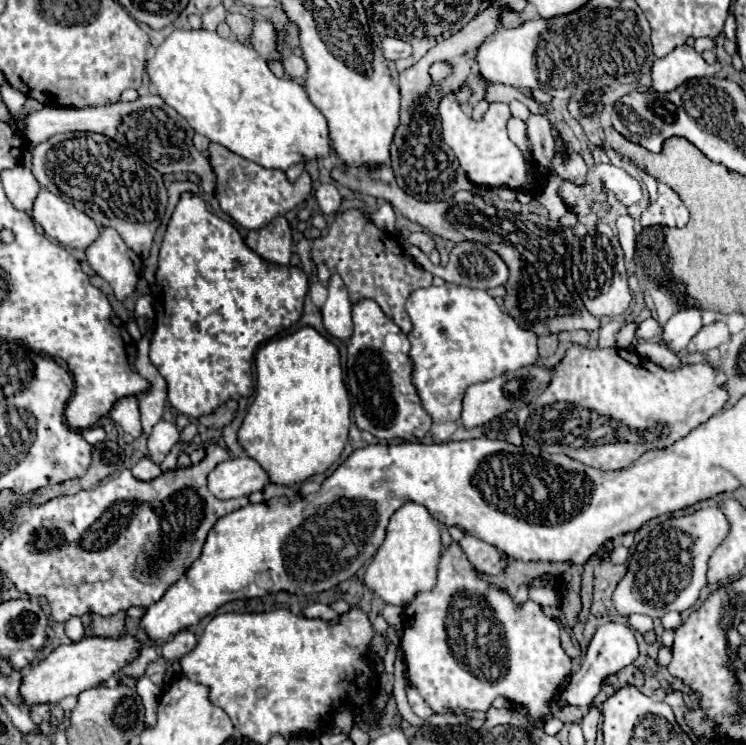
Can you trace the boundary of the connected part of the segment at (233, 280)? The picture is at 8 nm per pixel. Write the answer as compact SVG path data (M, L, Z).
M182 193L160 247L154 297L156 329L150 343L152 365L168 385L168 403L180 413L198 419L216 411L220 403L250 397L254 391L250 369L256 349L300 319L306 291L308 279L302 269L268 263L246 247L232 223L210 213L200 195Z

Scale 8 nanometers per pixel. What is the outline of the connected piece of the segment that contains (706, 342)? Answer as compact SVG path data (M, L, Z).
M714 321L710 325L704 325L694 335L694 339L688 345L688 351L708 351L708 349L714 349L714 347L726 343L728 339L730 339L728 325L724 321Z

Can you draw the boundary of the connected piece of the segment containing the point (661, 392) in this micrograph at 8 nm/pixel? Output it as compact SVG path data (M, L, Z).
M572 345L552 367L552 383L544 393L518 411L518 427L526 445L538 445L548 453L566 453L584 465L604 471L624 469L648 449L664 449L672 445L724 409L728 403L728 391L724 391L724 385L716 383L718 373L720 371L708 361L682 365L676 371L666 371L650 361L650 369L646 369L644 359L628 349L590 349L586 345Z

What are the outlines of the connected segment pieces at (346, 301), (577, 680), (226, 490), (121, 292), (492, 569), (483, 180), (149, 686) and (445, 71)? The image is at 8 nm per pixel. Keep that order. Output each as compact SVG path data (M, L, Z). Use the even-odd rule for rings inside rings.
M332 273L328 279L328 299L322 307L322 319L324 327L338 339L348 339L352 335L352 319L350 319L352 303L348 297L348 291L344 287L344 281L340 275Z
M606 623L606 625L600 625L596 629L590 645L588 645L588 651L586 651L586 655L582 659L580 669L568 677L566 687L564 687L564 683L560 685L562 687L560 697L564 701L568 701L570 705L576 705L576 707L590 705L592 699L598 695L600 685L604 683L604 679L608 675L618 673L622 667L630 665L636 657L638 657L638 643L636 643L636 637L630 631L630 627L626 627L622 623Z
M252 457L228 459L208 475L208 489L218 499L234 499L260 491L268 483L268 473Z
M100 227L98 239L86 247L86 259L90 267L112 285L118 301L124 301L134 291L142 259L120 239L116 229Z
M466 535L460 541L460 547L464 549L468 561L484 575L498 575L498 573L506 571L506 567L510 563L510 559L500 549L496 549L494 545L484 543L472 535Z
M442 97L438 103L440 119L442 119L442 139L454 151L460 167L468 173L468 179L478 187L496 187L508 185L512 189L522 189L528 193L536 191L536 173L532 161L528 161L518 147L508 139L506 119L508 107L506 103L490 103L488 113L482 121L474 121L466 117L460 105L452 97Z
M140 677L138 685L136 685L138 695L142 697L142 703L146 707L146 727L154 727L156 725L156 711L158 711L158 695L160 695L160 687L154 685L148 677Z
M434 63L434 65L430 67L430 75L432 75L436 87L440 87L440 83L442 83L448 75L452 75L452 65L450 65L450 63Z

